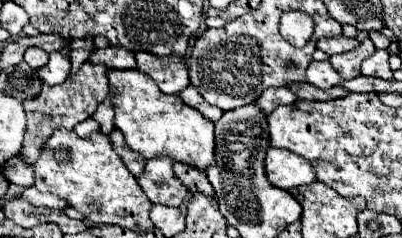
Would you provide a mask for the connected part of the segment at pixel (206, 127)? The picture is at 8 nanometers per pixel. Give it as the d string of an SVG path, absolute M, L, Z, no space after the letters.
M109 70L109 88L115 106L115 128L123 130L131 150L145 158L171 158L199 172L207 172L215 162L215 124L193 110L179 96L169 96L139 70Z

